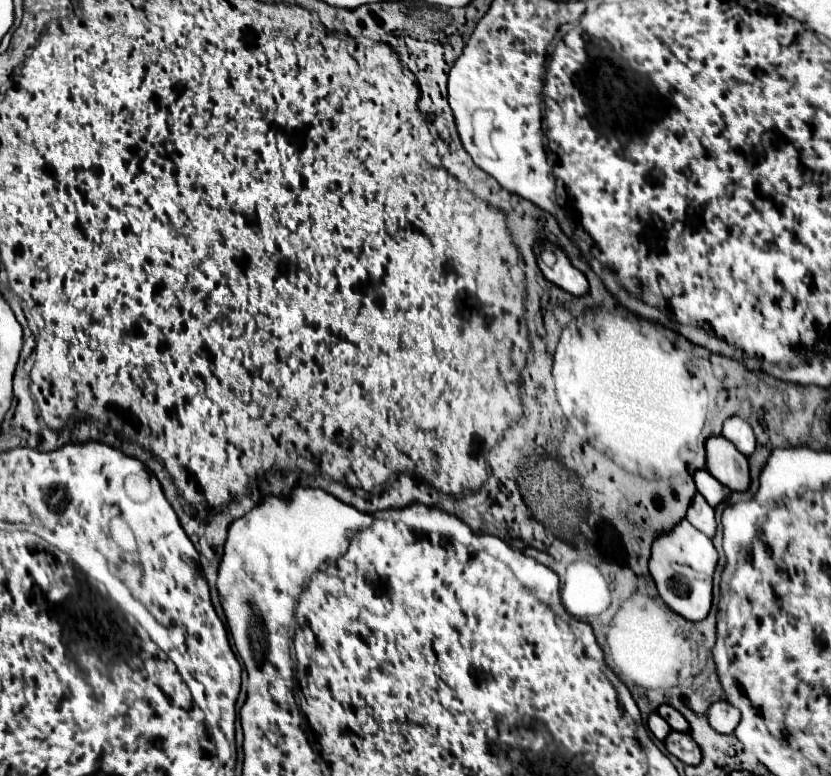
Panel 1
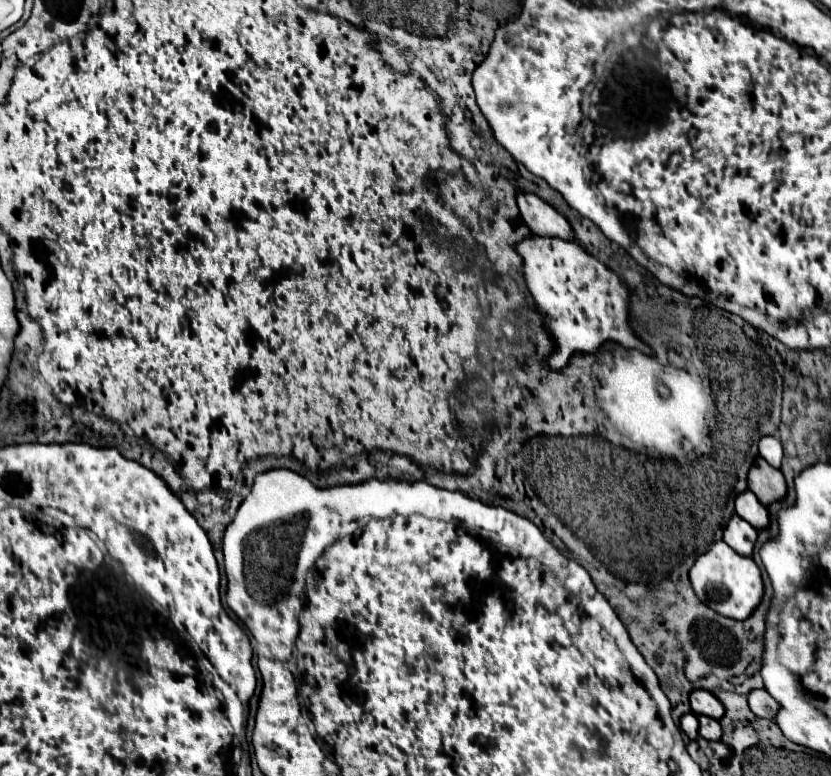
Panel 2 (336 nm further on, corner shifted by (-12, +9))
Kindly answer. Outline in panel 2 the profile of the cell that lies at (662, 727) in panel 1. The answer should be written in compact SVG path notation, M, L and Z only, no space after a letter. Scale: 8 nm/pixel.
M687 713L681 717L681 729L685 731L685 735L689 739L697 739L699 737L699 721L695 713Z

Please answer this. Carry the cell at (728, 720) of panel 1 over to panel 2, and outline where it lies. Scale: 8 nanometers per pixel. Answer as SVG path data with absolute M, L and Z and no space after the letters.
M755 689L749 693L749 707L755 715L763 719L773 719L779 711L777 701L769 693L765 693L765 689Z

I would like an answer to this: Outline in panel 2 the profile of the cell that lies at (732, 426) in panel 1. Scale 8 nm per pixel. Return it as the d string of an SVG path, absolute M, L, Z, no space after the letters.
M761 437L759 441L759 455L773 467L781 467L783 461L783 447L777 437Z

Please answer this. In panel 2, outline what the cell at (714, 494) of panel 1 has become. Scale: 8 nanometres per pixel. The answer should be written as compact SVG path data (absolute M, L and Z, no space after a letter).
M745 491L741 493L741 497L737 497L735 501L735 511L741 519L745 519L749 525L753 525L755 529L767 529L769 527L769 513L767 507L759 503L759 499L751 493Z

